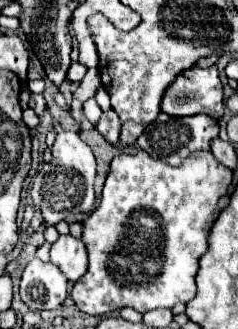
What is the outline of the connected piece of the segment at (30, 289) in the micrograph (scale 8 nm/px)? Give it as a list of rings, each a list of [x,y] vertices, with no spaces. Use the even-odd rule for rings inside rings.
[[[38,258],[26,264],[20,282],[20,298],[30,310],[56,310],[62,306],[66,296],[68,278],[56,264],[42,262]]]

